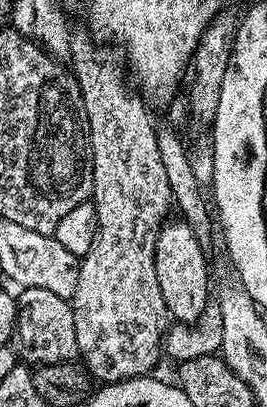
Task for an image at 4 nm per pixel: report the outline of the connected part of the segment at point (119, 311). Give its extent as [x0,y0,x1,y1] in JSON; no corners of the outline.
[70,30,174,384]

